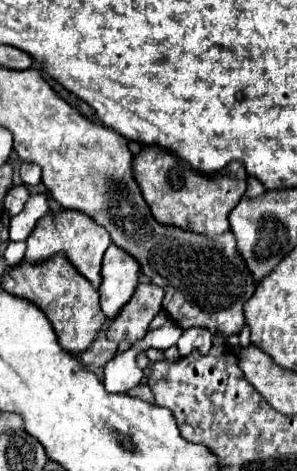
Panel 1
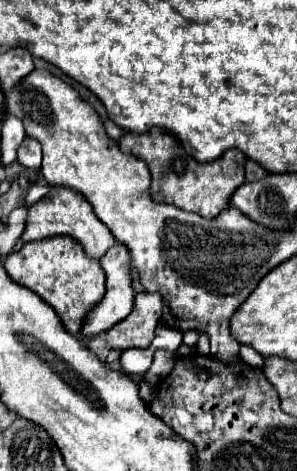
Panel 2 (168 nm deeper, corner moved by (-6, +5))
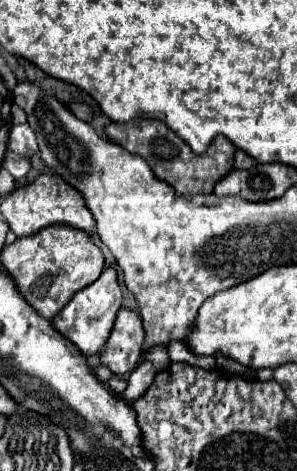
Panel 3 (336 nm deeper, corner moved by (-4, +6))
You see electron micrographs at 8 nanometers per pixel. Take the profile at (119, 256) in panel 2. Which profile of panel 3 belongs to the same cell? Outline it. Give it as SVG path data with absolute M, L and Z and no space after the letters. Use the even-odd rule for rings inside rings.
M107 265L103 269L101 277L93 285L79 291L77 297L73 297L69 301L69 305L65 305L65 309L53 319L53 327L57 327L57 331L61 331L61 335L65 335L69 341L73 341L81 349L81 353L93 355L103 349L121 305L123 305L123 293L121 293L121 287L117 281L117 271L115 271L115 267Z

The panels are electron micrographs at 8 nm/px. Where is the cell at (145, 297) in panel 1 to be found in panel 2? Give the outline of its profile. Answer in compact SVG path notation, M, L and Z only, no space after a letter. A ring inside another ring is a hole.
M137 294L131 314L107 330L107 346L119 352L129 348L147 348L161 320L161 308L163 298L159 294Z

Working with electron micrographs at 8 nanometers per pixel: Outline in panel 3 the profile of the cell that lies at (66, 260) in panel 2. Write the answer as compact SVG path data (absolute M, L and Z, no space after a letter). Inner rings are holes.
M55 225L5 245L1 253L1 265L17 281L17 289L29 301L29 305L37 309L41 317L53 321L77 291L99 279L105 267L105 257L85 231L67 225Z

